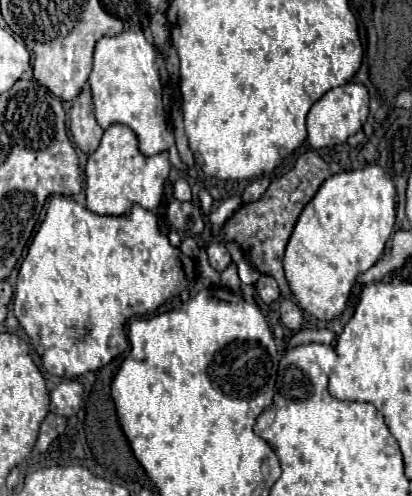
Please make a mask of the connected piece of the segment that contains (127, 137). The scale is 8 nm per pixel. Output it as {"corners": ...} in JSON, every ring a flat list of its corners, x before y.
{"corners":[[110,125,104,131,98,149,88,155,88,163,84,167,86,207,98,215,124,215,134,203,152,211,160,205,168,173,168,153,144,157,138,149,138,139,130,127]]}

